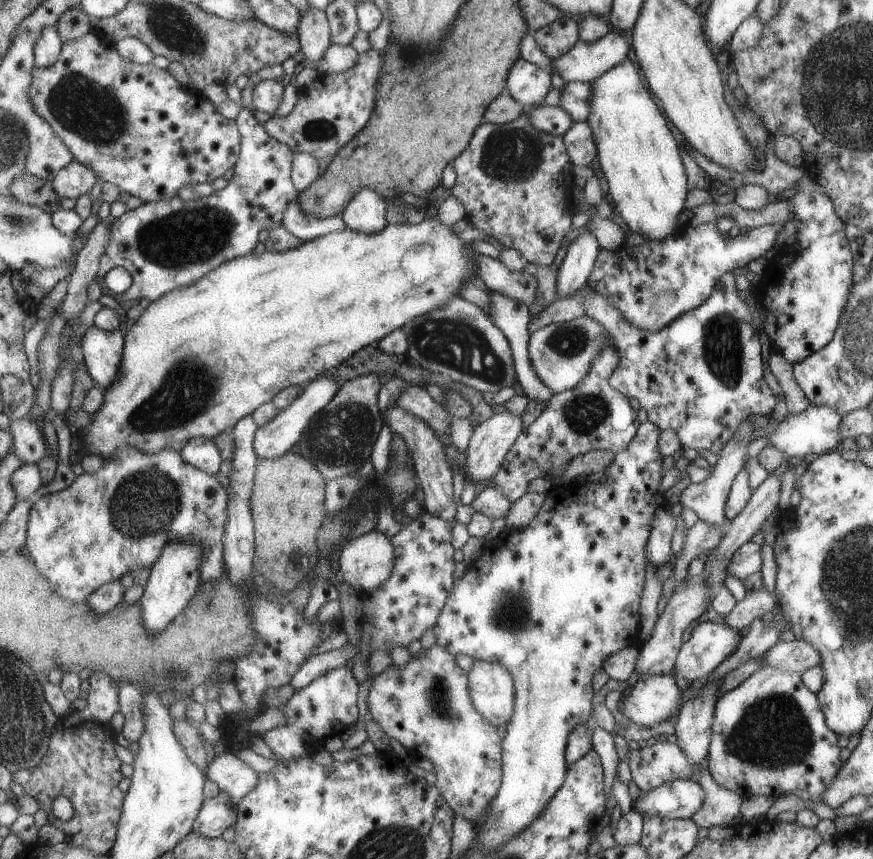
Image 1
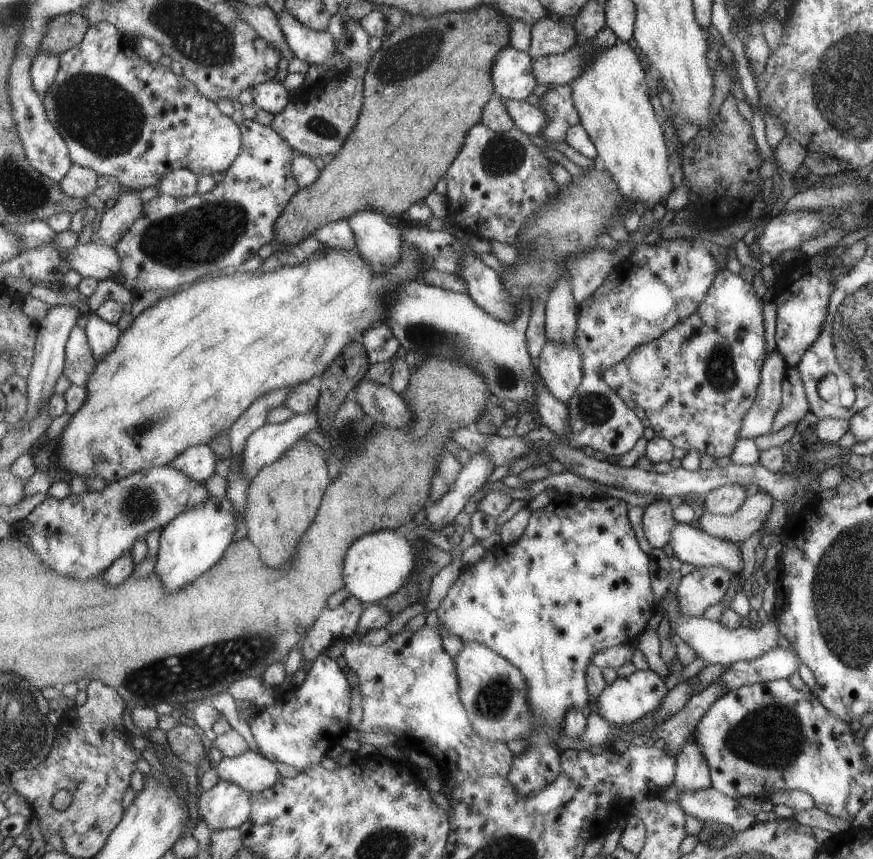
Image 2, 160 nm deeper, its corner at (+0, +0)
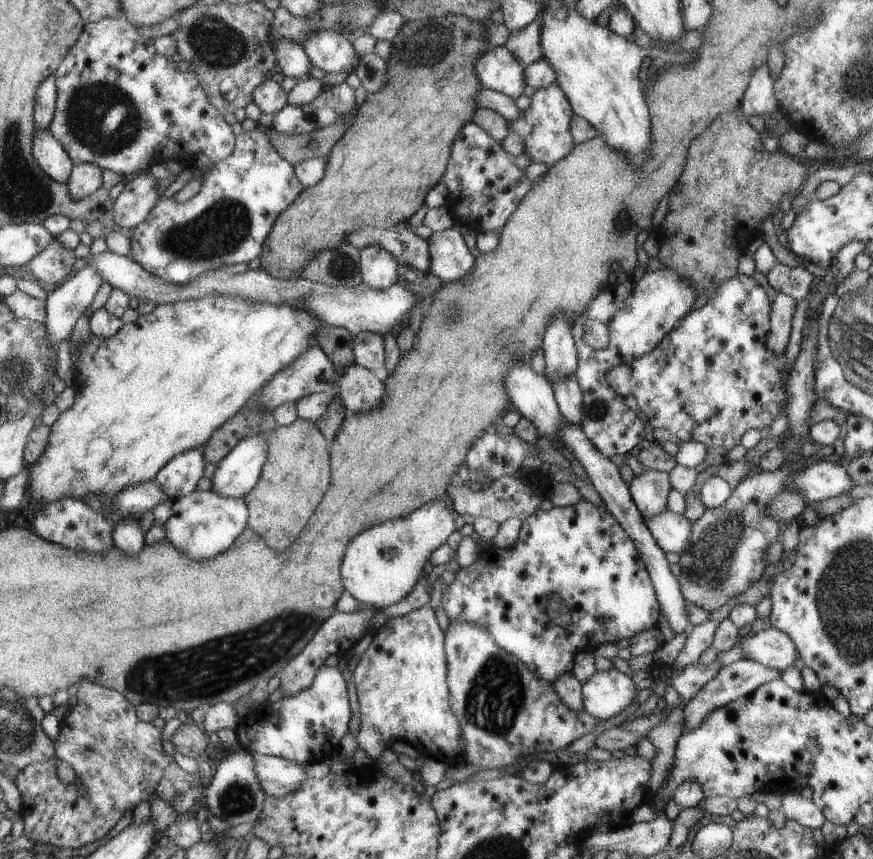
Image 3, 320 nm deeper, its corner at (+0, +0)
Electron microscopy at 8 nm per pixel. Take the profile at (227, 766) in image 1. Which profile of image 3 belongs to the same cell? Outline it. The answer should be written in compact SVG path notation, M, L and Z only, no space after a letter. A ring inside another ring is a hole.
M254 753L253 756L257 776L269 797L286 797L298 791L309 777L303 771L305 764L261 753Z

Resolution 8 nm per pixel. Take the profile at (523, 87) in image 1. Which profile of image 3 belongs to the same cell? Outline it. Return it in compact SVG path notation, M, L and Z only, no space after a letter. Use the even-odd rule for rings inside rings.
M503 45L487 49L474 60L474 72L483 89L516 99L526 86L525 68Z

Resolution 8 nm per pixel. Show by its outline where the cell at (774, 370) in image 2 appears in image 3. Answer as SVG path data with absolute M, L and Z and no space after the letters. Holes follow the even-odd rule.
M778 292L773 298L771 311L770 336L767 339L768 347L774 353L783 353L791 330L791 317L796 305L790 296Z

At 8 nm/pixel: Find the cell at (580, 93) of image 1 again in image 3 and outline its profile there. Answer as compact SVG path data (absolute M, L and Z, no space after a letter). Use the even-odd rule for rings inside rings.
M553 81L551 84L536 91L529 97L529 106L521 114L508 122L508 132L515 133L522 139L522 153L530 161L543 163L550 167L562 159L574 146L570 132L570 120L573 118L573 109L566 93Z

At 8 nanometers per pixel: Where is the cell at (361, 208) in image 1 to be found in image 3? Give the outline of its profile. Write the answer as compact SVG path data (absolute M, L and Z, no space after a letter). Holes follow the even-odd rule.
M375 245L360 250L359 272L361 280L375 290L385 290L397 280L398 262L390 252Z

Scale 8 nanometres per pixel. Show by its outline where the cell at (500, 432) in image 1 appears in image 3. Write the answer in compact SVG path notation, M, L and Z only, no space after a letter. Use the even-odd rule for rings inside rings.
M447 498L433 499L403 518L385 520L347 543L340 567L342 588L360 604L382 609L409 595L429 554L455 531Z

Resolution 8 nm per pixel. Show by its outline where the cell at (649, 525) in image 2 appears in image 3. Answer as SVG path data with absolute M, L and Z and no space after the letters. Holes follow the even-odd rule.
M647 469L633 476L628 491L643 518L666 508L666 496L671 490L668 473Z

